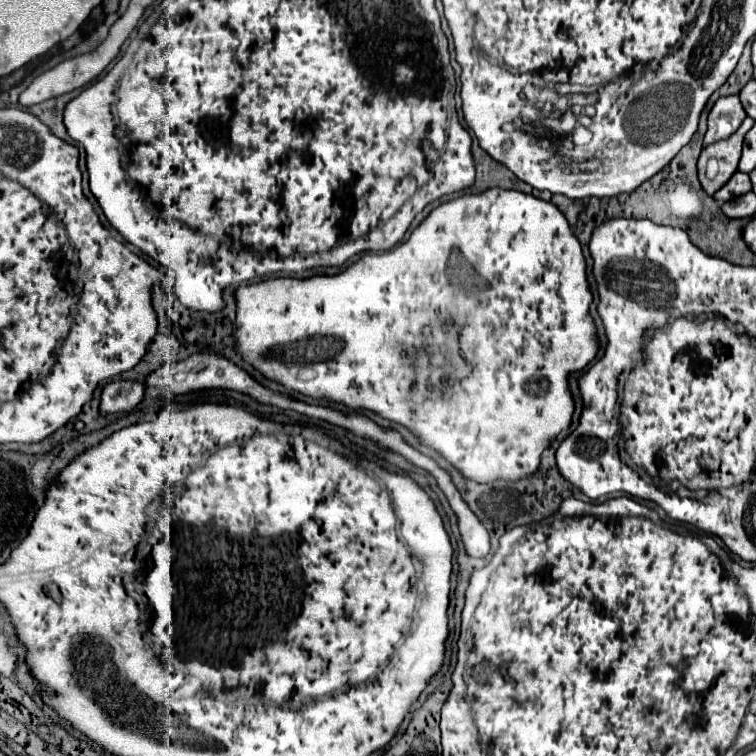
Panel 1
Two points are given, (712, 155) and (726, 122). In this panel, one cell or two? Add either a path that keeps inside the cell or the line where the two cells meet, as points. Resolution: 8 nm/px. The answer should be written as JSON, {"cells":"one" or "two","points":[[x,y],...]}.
{"cells":"two","points":[[703,147],[729,139],[734,133],[738,132],[743,120],[748,115]]}

